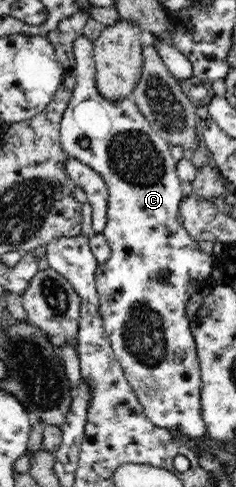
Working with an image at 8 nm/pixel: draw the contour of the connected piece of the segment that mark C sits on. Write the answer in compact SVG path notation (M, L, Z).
M84 35L75 38L73 42L73 54L75 55L75 77L76 85L73 89L73 94L59 124L59 141L63 151L67 153L69 158L77 159L83 164L87 164L97 172L106 182L108 188L108 203L107 203L107 222L102 233L107 237L107 242L111 247L111 256L103 263L98 263L96 270L96 291L98 292L98 299L100 302L100 313L102 316L103 326L109 342L111 343L116 360L119 362L121 369L124 371L126 380L129 382L131 389L137 396L138 402L144 407L144 415L146 418L158 428L169 430L172 434L179 436L185 435L191 439L203 437L208 435L208 429L201 415L201 367L199 367L199 357L197 357L197 350L192 329L190 328L190 317L185 313L185 304L187 300L202 290L208 282L212 280L211 271L215 266L213 264L214 255L207 254L199 249L199 243L189 232L185 230L183 224L177 221L178 206L181 199L184 197L182 192L182 181L176 174L176 162L171 155L169 149L170 144L159 136L151 127L151 123L145 118L141 109L137 107L132 96L126 97L125 100L112 101L105 99L101 93L97 92L96 82L96 68L94 55L94 42L87 39Z

